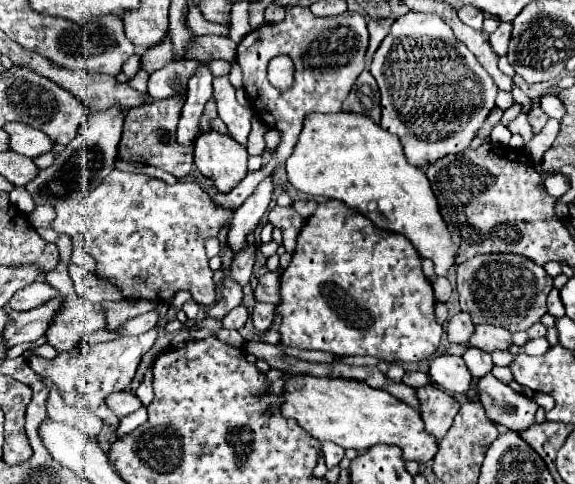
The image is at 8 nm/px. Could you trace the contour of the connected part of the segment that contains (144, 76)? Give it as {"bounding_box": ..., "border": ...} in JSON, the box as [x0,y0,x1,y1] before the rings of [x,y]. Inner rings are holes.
{"bounding_box":[129,69,149,93],"border":[[[139,69],[137,75],[135,75],[133,79],[129,79],[129,85],[131,85],[133,89],[145,93],[145,91],[147,91],[147,79],[149,79],[149,73],[147,73],[145,69]]]}

